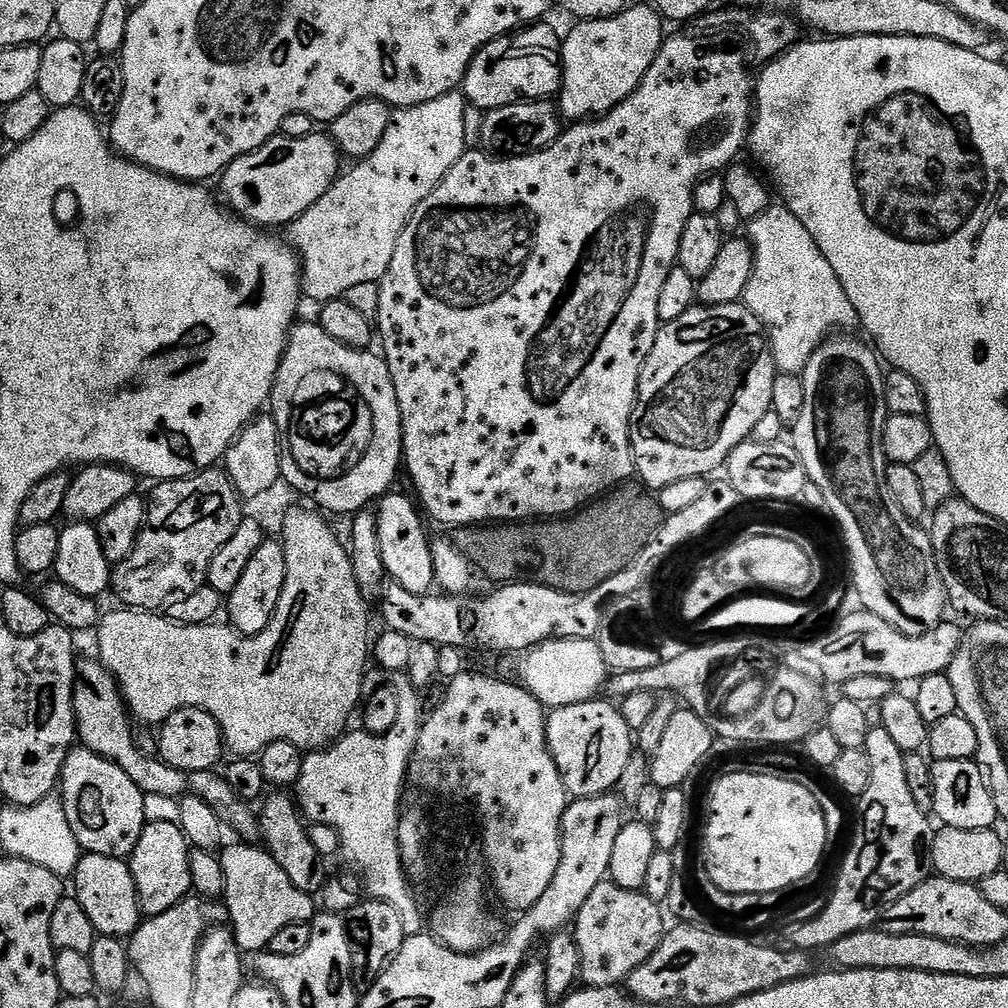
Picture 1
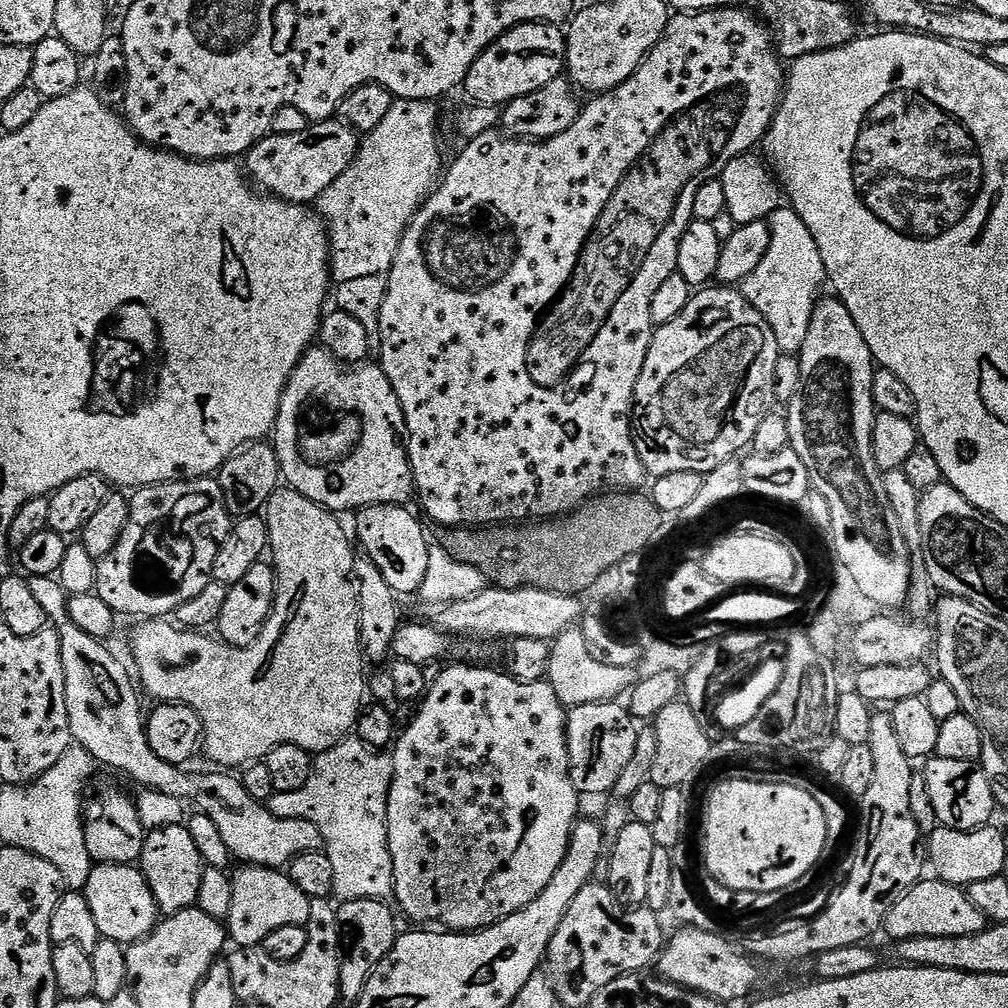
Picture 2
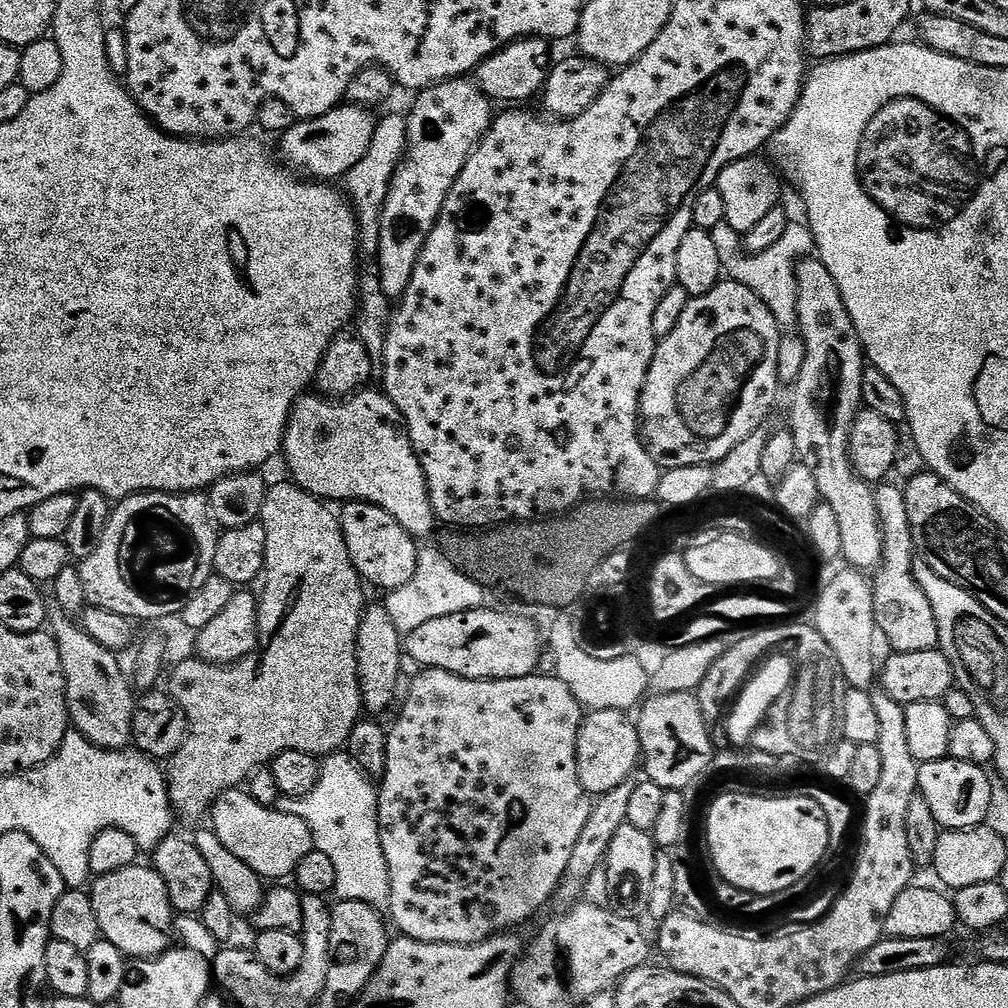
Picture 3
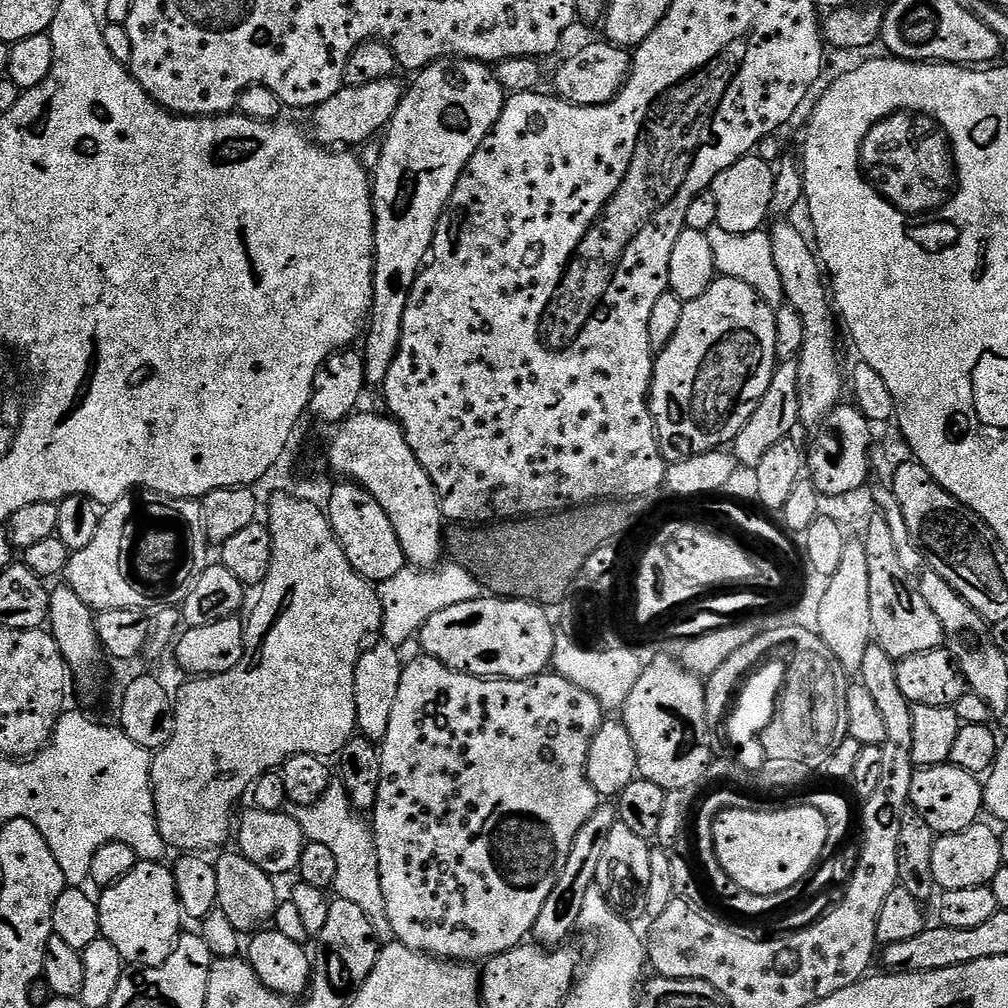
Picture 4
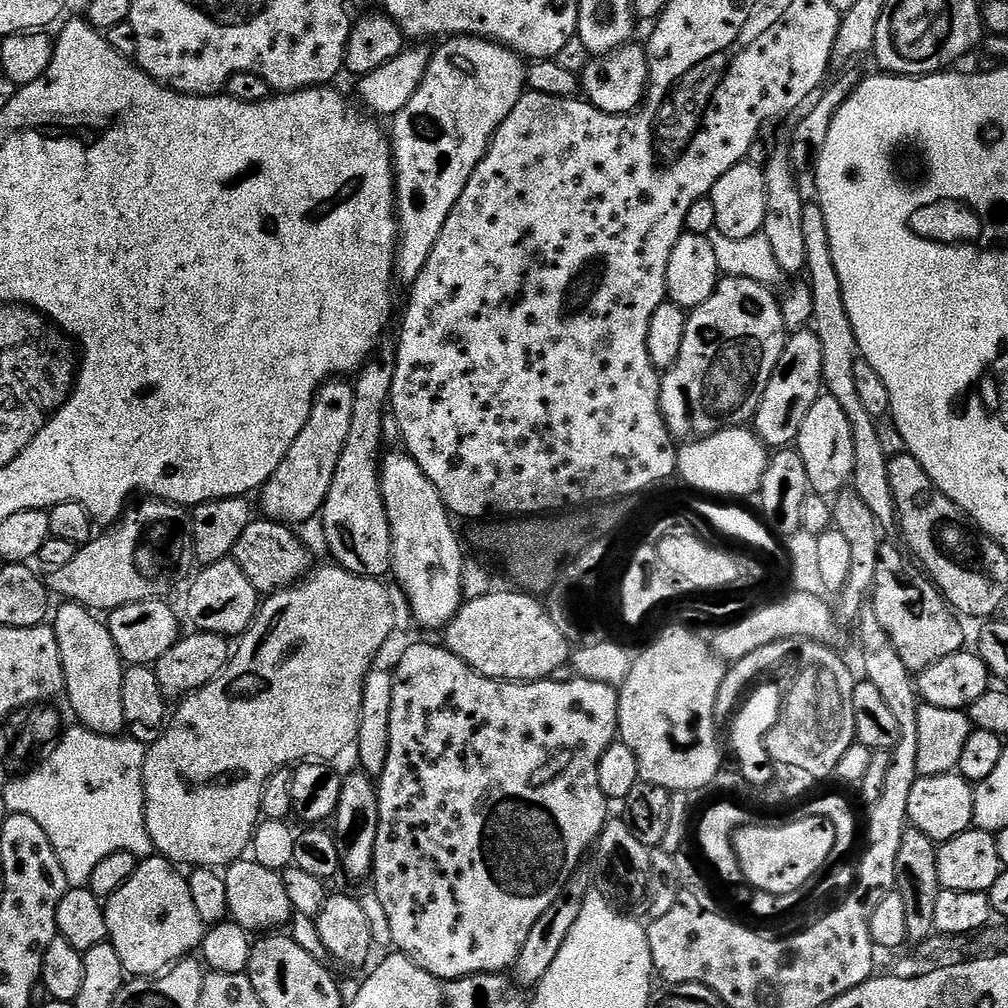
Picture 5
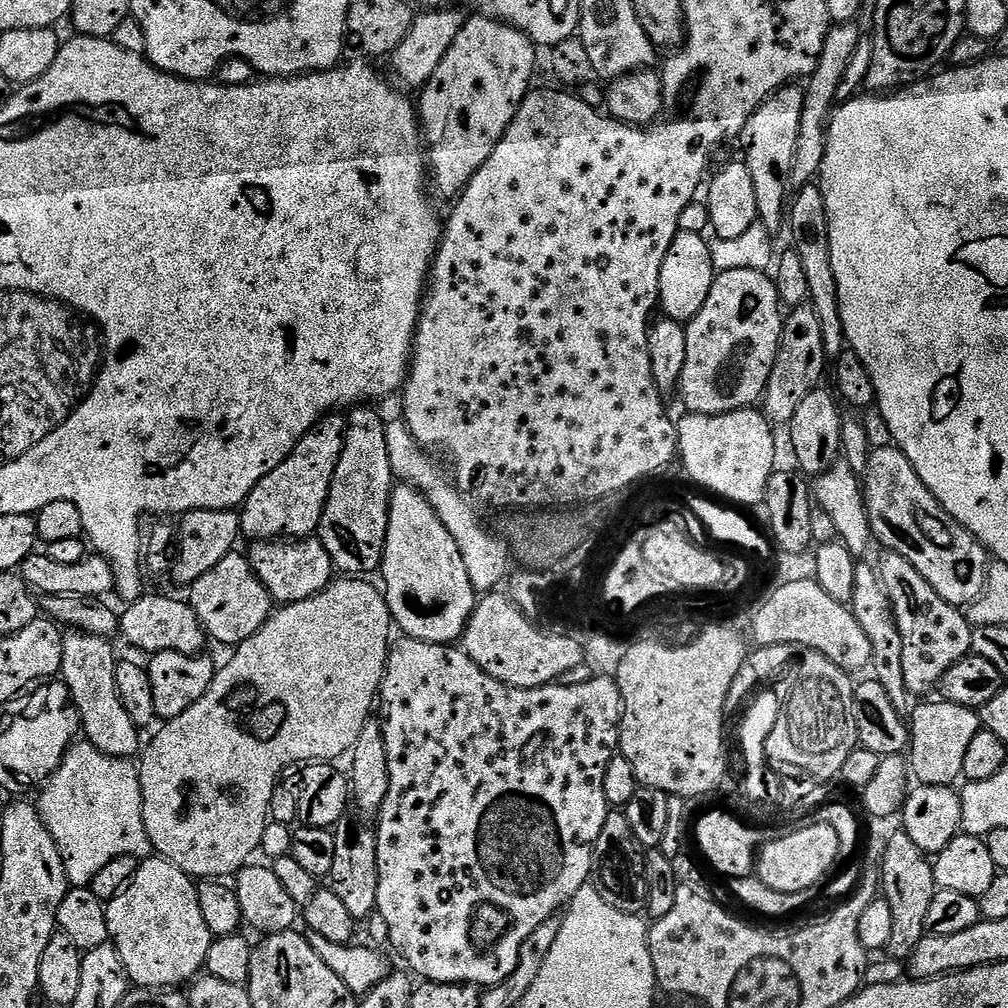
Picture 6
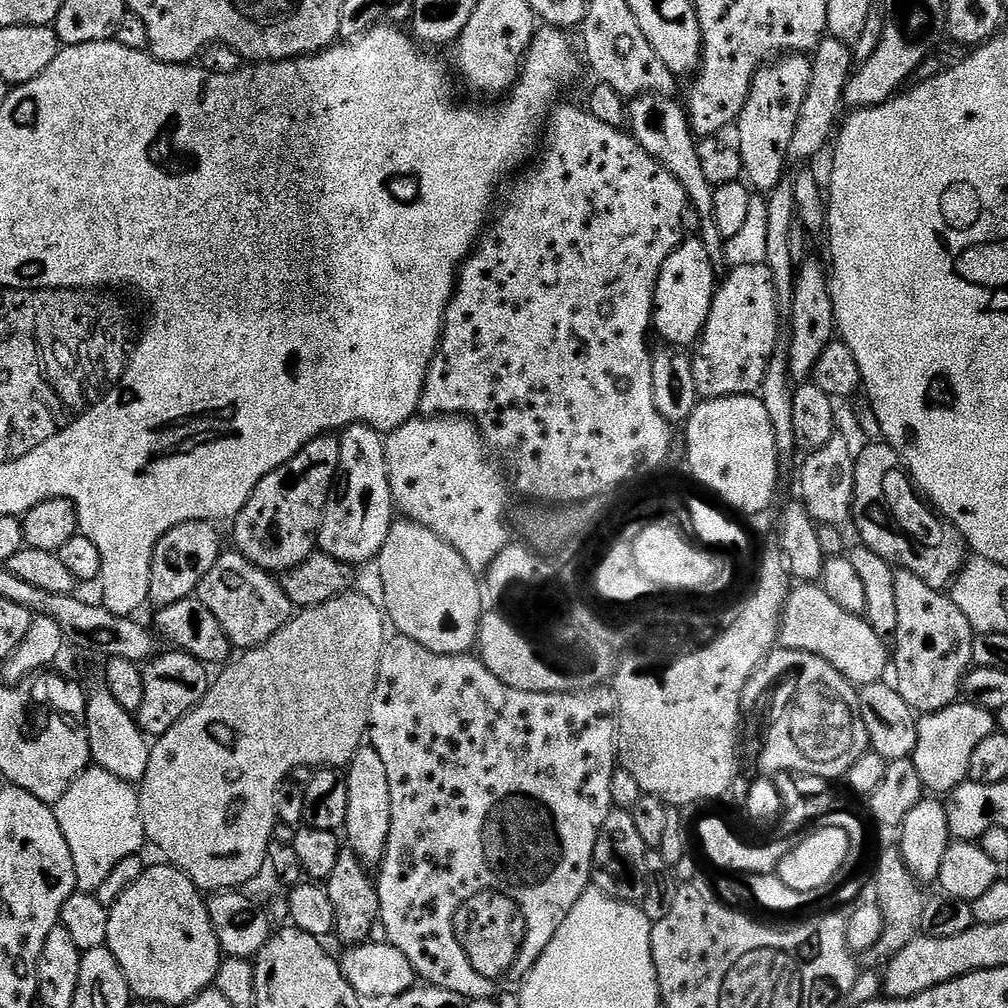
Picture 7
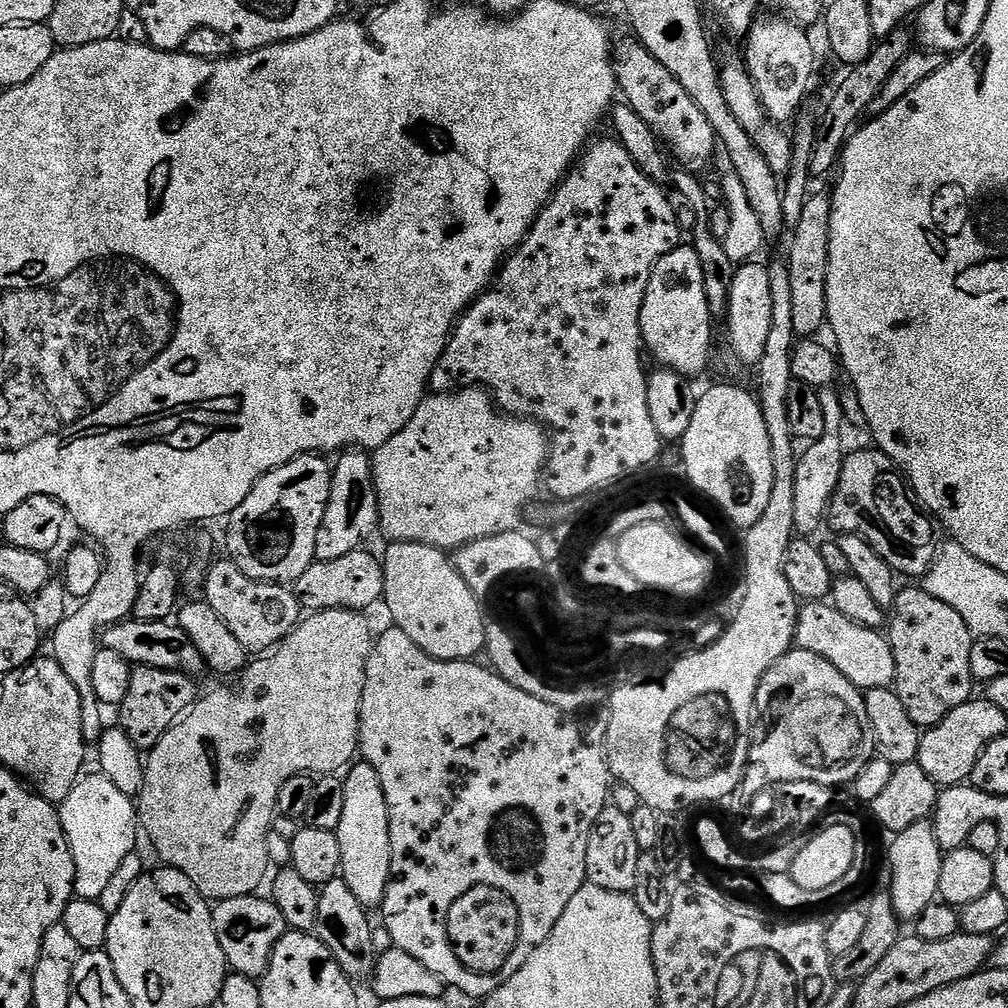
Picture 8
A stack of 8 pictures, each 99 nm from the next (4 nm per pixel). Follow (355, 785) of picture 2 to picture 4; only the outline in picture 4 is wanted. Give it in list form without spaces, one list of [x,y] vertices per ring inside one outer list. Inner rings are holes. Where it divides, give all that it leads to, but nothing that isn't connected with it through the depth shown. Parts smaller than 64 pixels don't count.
[[[334,782],[326,794],[314,802],[314,806],[291,805],[290,814],[302,826],[305,841],[327,846],[338,862],[338,878],[334,885],[337,897],[359,906],[376,931],[376,938],[381,945],[391,944],[396,940],[394,926],[386,918],[386,898],[382,898],[382,878],[378,874],[378,850],[372,836],[369,821],[350,802],[348,791],[343,783]]]

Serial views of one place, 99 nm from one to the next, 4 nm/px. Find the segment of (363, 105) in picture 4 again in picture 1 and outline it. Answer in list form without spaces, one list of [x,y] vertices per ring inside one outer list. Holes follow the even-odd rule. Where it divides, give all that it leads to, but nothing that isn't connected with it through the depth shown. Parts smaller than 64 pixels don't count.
[[[313,130],[306,138],[290,138],[277,134],[262,146],[258,146],[258,150],[240,156],[224,169],[218,180],[220,192],[224,195],[223,203],[239,219],[261,230],[276,230],[272,228],[280,227],[283,229],[292,225],[302,214],[306,214],[306,210],[310,210],[310,206],[314,206],[314,202],[318,202],[318,198],[322,198],[322,194],[330,190],[330,186],[342,171],[340,160],[342,161],[342,153],[331,135],[324,133],[323,136],[320,130]]]

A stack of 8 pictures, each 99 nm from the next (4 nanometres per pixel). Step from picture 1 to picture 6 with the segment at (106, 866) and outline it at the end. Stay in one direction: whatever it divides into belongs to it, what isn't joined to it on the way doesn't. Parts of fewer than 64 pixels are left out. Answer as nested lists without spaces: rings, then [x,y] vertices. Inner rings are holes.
[[[159,854],[141,859],[134,878],[113,900],[107,901],[106,907],[110,942],[118,950],[122,966],[135,987],[172,990],[184,986],[180,984],[195,981],[201,975],[214,937],[206,926],[206,918],[202,918],[202,906],[198,906],[197,881],[181,868]]]

